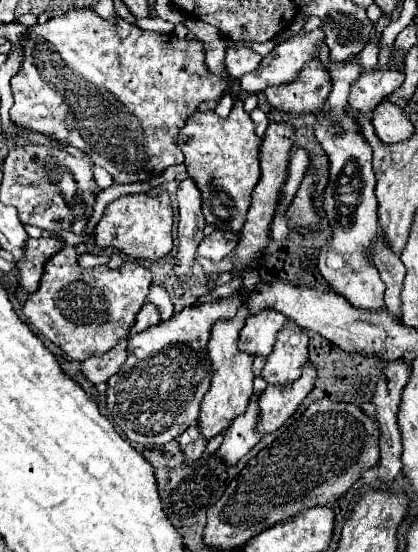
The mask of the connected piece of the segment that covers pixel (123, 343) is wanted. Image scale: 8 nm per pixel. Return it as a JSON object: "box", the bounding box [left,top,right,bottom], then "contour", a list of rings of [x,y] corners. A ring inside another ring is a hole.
{"box":[81,335,129,383],"contour":[[[129,335],[123,337],[109,353],[95,355],[95,357],[83,361],[83,363],[81,363],[81,369],[83,369],[85,377],[87,377],[91,383],[103,383],[103,381],[107,381],[111,375],[119,373],[119,369],[121,369],[123,363],[127,361],[127,341],[129,341]]]}

